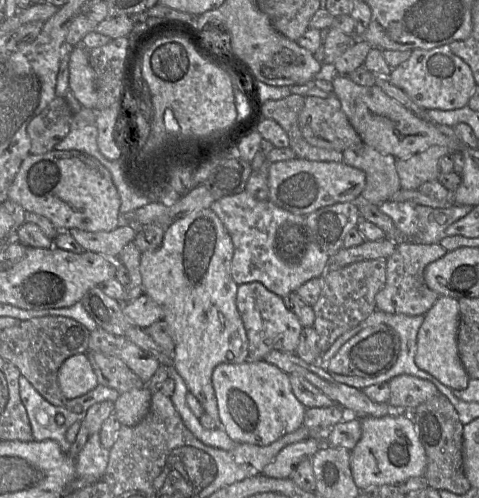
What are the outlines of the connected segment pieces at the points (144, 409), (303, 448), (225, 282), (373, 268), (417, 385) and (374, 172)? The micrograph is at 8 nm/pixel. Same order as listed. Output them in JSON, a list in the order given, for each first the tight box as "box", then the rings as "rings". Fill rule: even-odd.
[{"box":[114,387,152,425],"rings":[[[147,387],[119,395],[114,404],[114,414],[121,425],[137,424],[149,411],[152,393]]]},{"box":[260,437,325,479],"rings":[[[312,437],[291,443],[282,448],[260,474],[278,479],[289,478],[299,462],[310,459],[323,445],[325,441]]]},{"box":[140,209,248,429],"rings":[[[203,209],[181,218],[165,231],[161,246],[141,253],[140,271],[143,293],[154,300],[164,312],[169,334],[174,342],[173,367],[184,380],[204,411],[221,429],[217,399],[212,384],[212,373],[222,363],[241,364],[248,358],[247,333],[236,305],[238,284],[231,277],[234,254],[232,239],[219,217],[210,209]]]},{"box":[312,258,386,354],"rings":[[[385,258],[365,260],[339,269],[328,269],[322,276],[322,289],[316,304],[312,306],[315,315],[313,328],[318,334],[318,349],[321,354],[345,332],[366,320],[375,310],[376,294],[386,281]]]},{"box":[388,374,439,411],"rings":[[[407,374],[394,377],[388,384],[392,411],[413,410],[439,393],[432,382]]]},{"box":[342,142,401,205],"rings":[[[362,142],[342,151],[342,157],[344,164],[365,173],[366,184],[360,201],[379,205],[401,189],[394,156],[381,154]]]}]

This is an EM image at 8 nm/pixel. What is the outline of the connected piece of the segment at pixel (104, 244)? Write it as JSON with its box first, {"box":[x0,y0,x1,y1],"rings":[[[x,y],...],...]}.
{"box":[69,225,136,259],"rings":[[[120,225],[115,230],[105,232],[88,232],[71,229],[69,233],[85,251],[99,253],[110,259],[117,259],[122,249],[134,241],[136,228],[134,225]]]}

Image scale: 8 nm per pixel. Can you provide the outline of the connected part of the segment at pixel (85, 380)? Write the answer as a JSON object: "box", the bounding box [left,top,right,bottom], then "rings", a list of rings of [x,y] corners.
{"box":[57,354,99,400],"rings":[[[87,354],[65,360],[59,368],[57,382],[66,400],[85,395],[99,385]]]}

